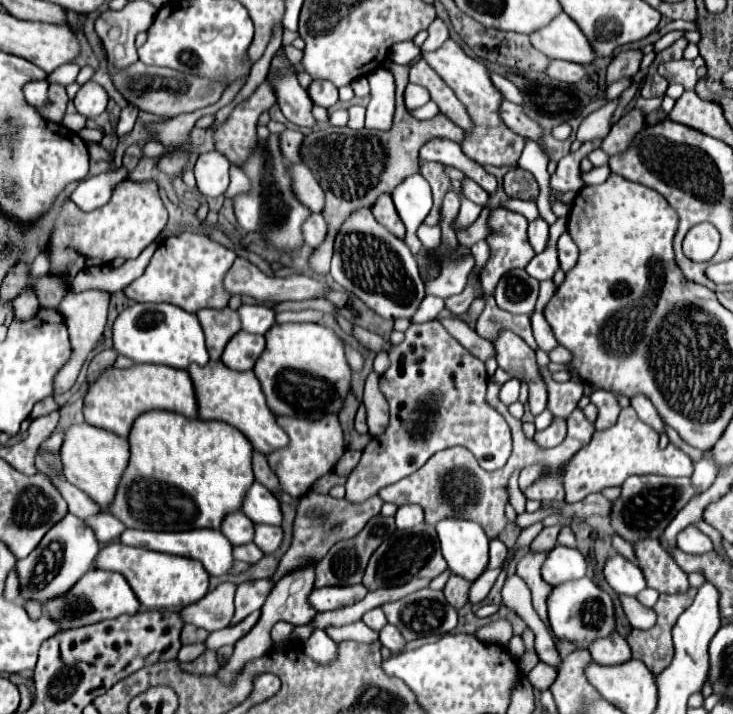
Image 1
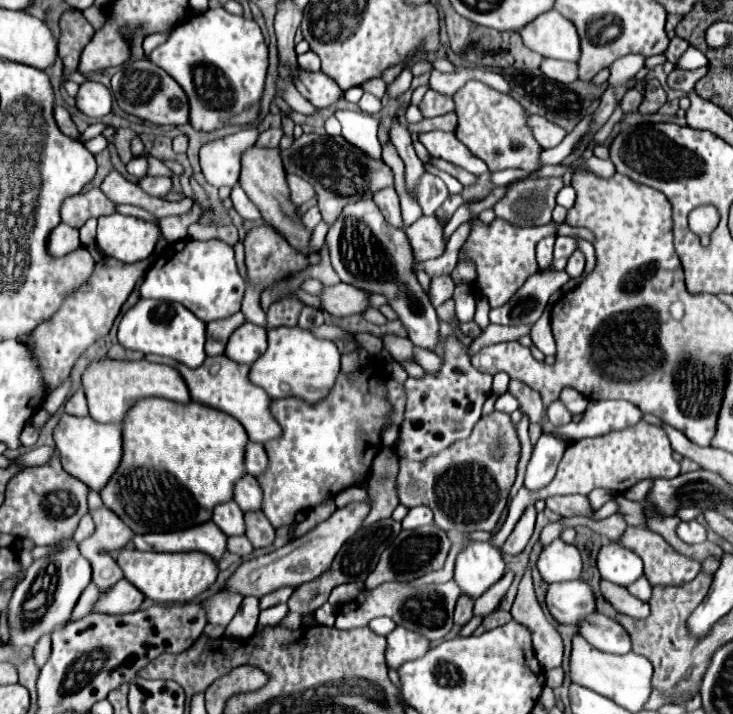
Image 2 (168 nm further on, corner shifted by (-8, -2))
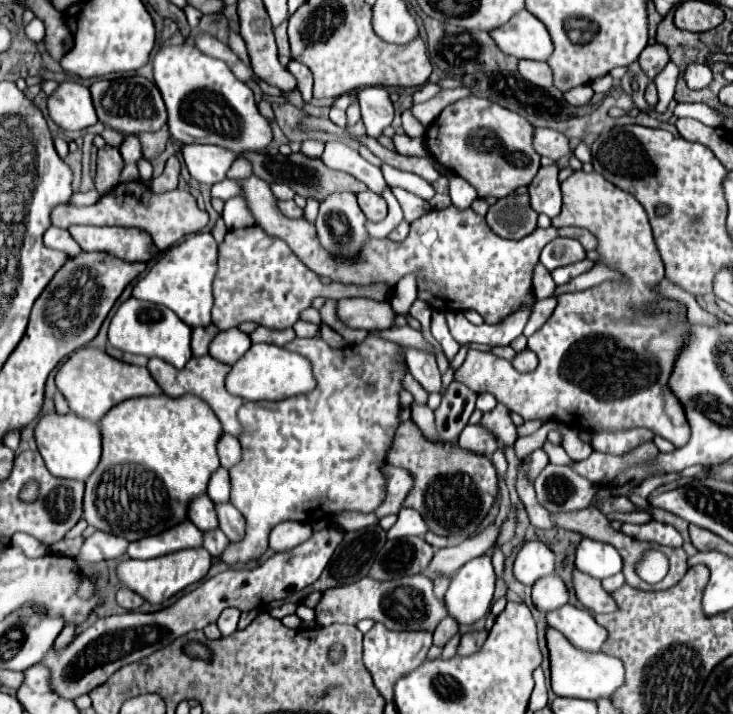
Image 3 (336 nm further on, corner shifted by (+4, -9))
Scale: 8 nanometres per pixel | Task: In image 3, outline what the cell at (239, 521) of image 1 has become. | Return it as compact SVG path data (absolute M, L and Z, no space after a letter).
M202 494L202 498L192 498L192 506L188 506L188 520L194 520L202 532L218 528L214 504L206 494Z

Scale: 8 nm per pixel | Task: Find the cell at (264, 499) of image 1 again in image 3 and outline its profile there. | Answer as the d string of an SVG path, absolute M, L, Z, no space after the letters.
M220 466L220 470L216 470L216 474L212 474L212 480L208 482L208 490L206 494L210 496L212 502L228 502L230 498L230 476L228 470L224 470Z

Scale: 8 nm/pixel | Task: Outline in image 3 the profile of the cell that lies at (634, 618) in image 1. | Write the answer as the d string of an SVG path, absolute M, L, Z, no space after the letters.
M574 568L572 582L574 582L574 592L576 592L578 600L590 612L604 614L604 612L614 612L616 610L616 602L602 588L600 580L594 580L592 576L588 576L588 574L584 574L584 572L580 572L580 570Z

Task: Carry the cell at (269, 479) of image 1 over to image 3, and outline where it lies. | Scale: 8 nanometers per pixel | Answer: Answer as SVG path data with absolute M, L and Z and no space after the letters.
M222 432L220 442L218 442L218 458L220 458L220 466L224 466L226 470L230 470L236 462L240 462L240 442L236 436Z

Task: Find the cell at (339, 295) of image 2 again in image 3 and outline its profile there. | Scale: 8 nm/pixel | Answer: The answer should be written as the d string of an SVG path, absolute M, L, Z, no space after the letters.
M342 298L338 300L338 318L350 328L370 332L392 328L396 314L390 302L378 302L372 298Z

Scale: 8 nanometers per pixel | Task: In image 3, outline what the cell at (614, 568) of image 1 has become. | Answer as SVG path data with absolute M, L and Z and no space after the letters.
M582 538L576 548L576 568L590 574L592 578L608 578L622 572L622 556L614 546Z

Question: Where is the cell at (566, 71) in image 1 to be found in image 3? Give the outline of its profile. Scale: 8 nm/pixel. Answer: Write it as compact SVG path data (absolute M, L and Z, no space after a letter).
M520 60L518 62L518 72L532 84L540 88L552 86L552 70L546 66L546 62L536 62L536 60Z

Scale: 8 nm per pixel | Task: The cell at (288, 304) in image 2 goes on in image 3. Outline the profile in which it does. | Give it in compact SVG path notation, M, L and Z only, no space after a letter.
M248 226L240 230L228 230L224 242L218 246L218 272L212 284L214 306L212 324L220 330L238 326L242 322L256 322L266 328L290 328L300 314L312 306L316 296L324 298L346 298L346 296L368 296L374 300L390 300L392 290L386 286L342 286L322 284L320 278L306 268L300 258L280 238L268 236L260 226Z

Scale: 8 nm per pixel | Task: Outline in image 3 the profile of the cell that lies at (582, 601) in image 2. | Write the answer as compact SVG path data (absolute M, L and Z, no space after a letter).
M550 574L548 578L540 578L540 582L534 582L532 586L532 602L540 612L556 610L568 602L568 590L560 576Z

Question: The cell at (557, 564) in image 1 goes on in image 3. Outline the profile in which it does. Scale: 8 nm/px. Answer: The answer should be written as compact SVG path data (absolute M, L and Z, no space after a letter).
M526 540L514 560L514 578L532 586L538 578L554 572L554 554L540 540Z

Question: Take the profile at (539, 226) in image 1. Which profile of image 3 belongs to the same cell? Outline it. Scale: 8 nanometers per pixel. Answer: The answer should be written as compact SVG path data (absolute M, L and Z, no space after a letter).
M538 264L534 268L534 296L538 300L544 300L544 298L554 296L554 290L556 290L556 284L554 284L550 272L542 264Z

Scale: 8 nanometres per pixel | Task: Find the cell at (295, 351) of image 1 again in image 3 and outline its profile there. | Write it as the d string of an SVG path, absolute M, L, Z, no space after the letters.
M252 344L248 354L244 354L226 376L226 390L242 400L284 400L296 394L306 394L308 390L314 390L314 386L316 382L310 362L300 354L272 344Z

